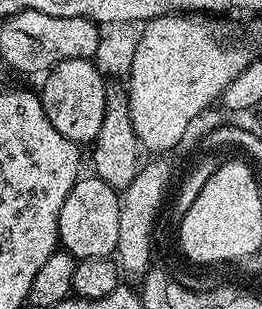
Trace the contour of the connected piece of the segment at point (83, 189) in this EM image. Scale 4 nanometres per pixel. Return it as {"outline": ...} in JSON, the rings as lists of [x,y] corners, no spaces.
{"outline":[[[80,176],[61,207],[59,245],[79,261],[111,257],[117,247],[117,226],[121,224],[120,200],[120,190],[109,187],[100,177]]]}

